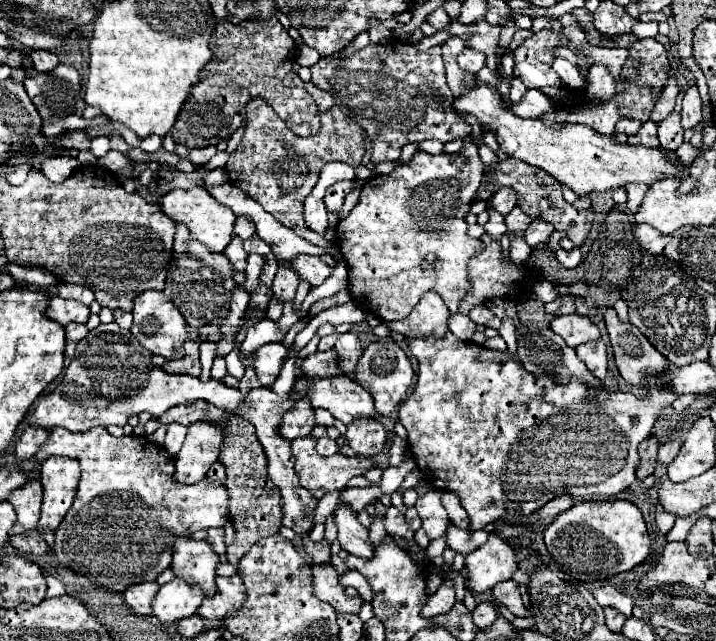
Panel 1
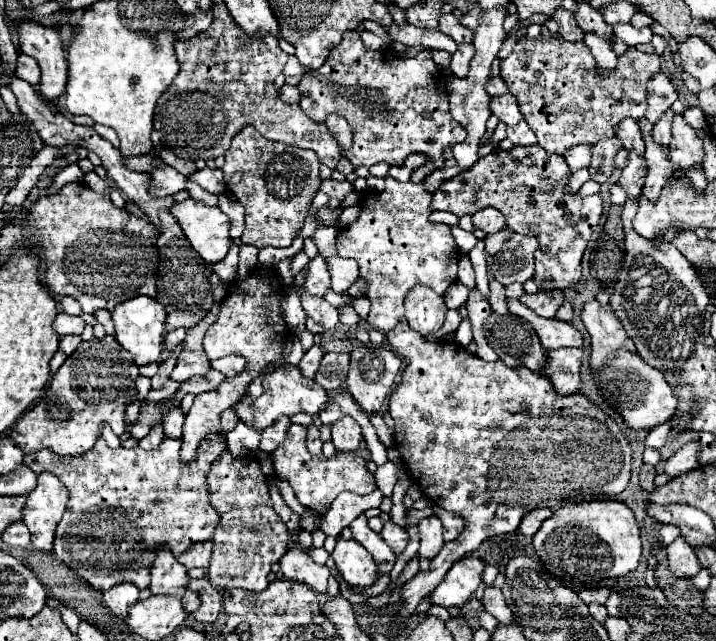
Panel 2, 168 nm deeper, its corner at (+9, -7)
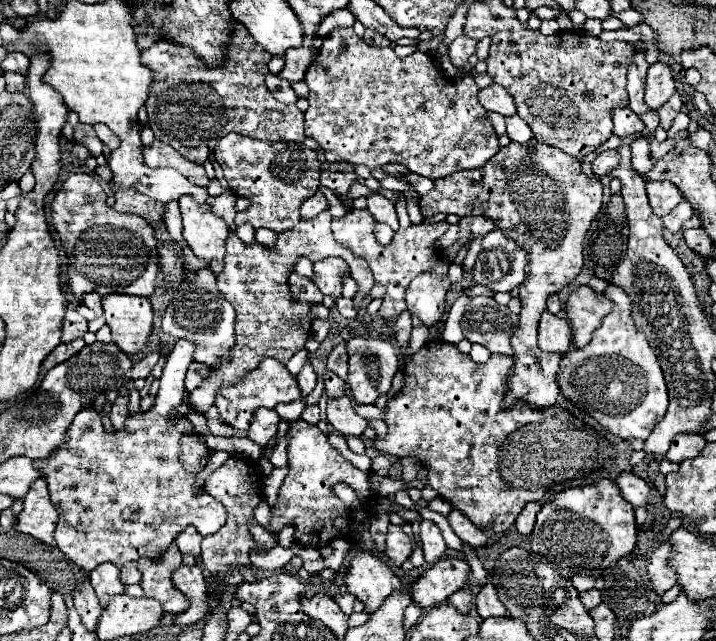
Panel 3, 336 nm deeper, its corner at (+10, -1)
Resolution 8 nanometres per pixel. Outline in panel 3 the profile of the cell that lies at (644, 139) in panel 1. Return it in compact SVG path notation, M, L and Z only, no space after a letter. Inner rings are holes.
M629 108L613 110L613 126L615 126L613 132L617 136L639 136L643 132L643 128L645 128L641 118Z

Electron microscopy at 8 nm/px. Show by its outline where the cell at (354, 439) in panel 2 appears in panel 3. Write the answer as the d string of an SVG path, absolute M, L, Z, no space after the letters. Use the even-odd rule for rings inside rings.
M347 396L339 400L329 400L327 420L343 436L363 436L363 430L367 428L367 420L355 414L351 400Z

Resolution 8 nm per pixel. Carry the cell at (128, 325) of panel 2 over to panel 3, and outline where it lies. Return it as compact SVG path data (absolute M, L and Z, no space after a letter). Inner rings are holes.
M109 294L103 298L105 322L111 328L113 342L125 354L139 354L151 336L155 310L149 298Z

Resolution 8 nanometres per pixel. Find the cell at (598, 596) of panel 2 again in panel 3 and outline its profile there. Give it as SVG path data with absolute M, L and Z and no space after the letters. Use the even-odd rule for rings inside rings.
M573 576L571 578L571 582L573 582L573 586L579 590L579 592L585 592L585 590L591 590L591 588L595 588L595 578L593 576Z

